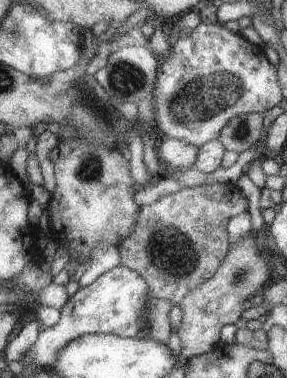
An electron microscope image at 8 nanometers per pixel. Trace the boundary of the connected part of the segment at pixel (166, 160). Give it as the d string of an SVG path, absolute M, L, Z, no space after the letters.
M161 137L155 149L158 152L159 161L176 171L191 169L195 164L200 147L174 138Z

